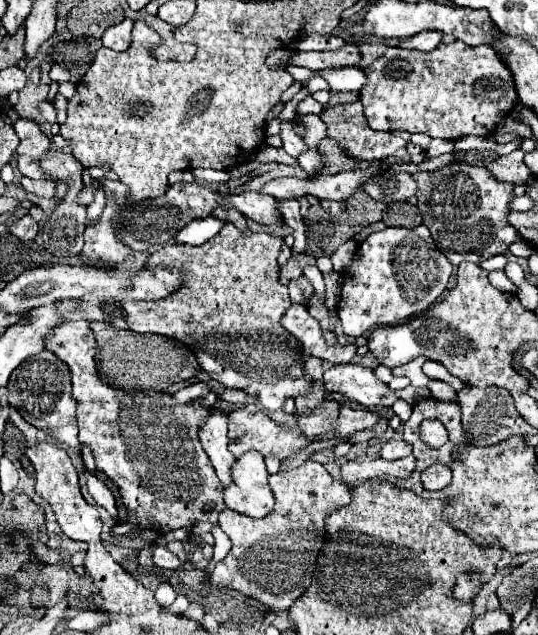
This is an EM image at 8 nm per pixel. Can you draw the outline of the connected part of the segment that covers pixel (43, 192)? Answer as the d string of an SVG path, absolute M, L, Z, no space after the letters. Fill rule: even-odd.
M21 177L21 187L25 189L25 193L31 193L31 195L37 195L37 197L47 197L51 199L55 189L57 189L57 183L55 181L47 181L47 179L29 179L29 177Z

